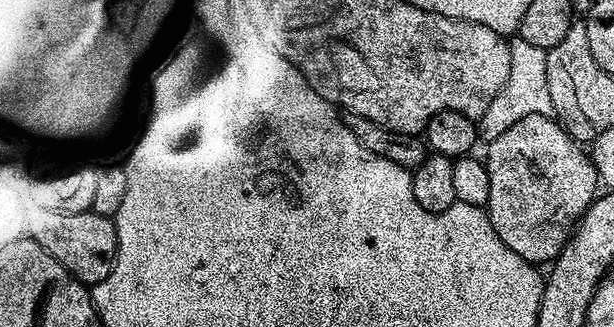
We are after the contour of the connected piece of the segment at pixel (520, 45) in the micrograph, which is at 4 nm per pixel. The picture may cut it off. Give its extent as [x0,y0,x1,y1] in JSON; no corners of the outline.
[478,38,553,144]

